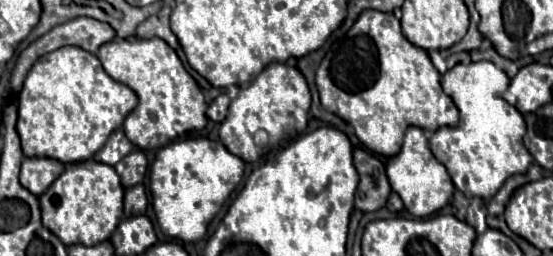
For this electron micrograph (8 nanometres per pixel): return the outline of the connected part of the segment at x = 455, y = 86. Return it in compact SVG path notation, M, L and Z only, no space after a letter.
M477 61L469 65L455 65L443 79L443 91L459 109L457 127L437 129L429 143L435 159L443 163L451 181L465 197L491 199L507 177L527 173L533 155L523 145L525 121L523 115L503 99L509 87L509 77L491 61Z

